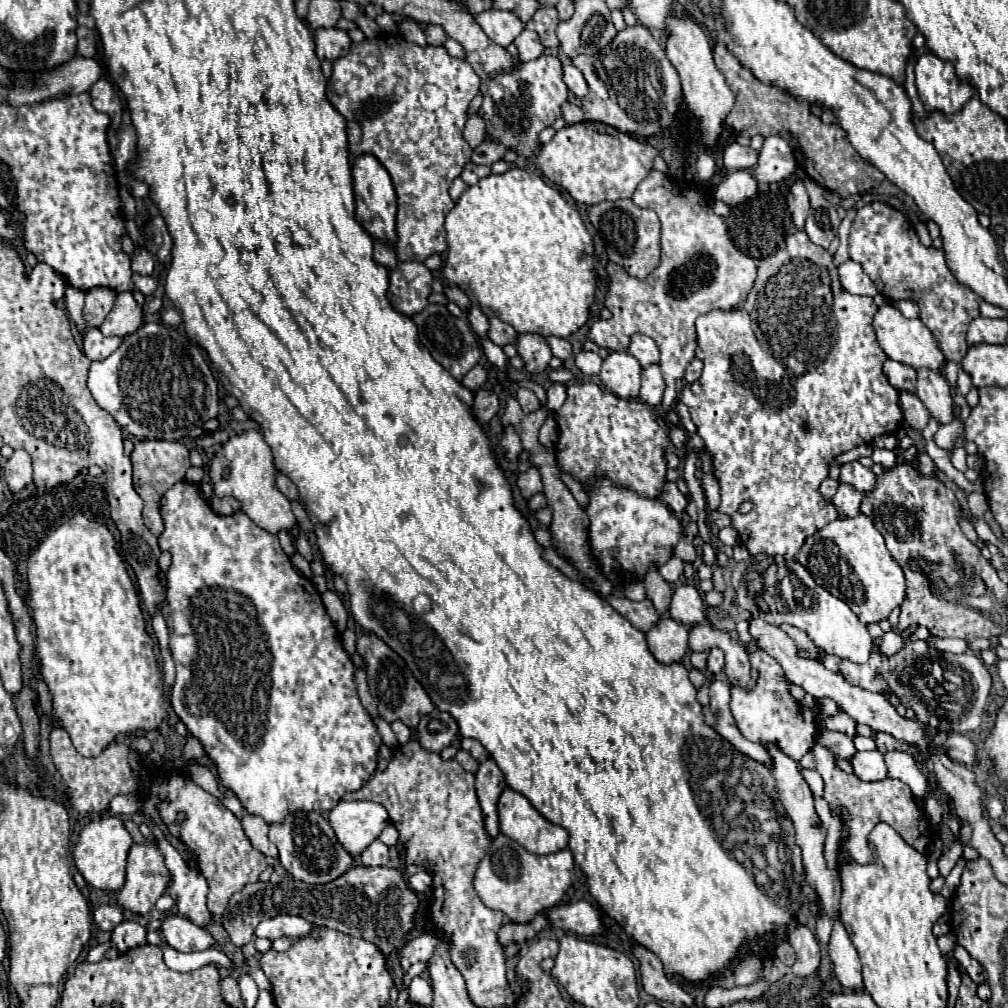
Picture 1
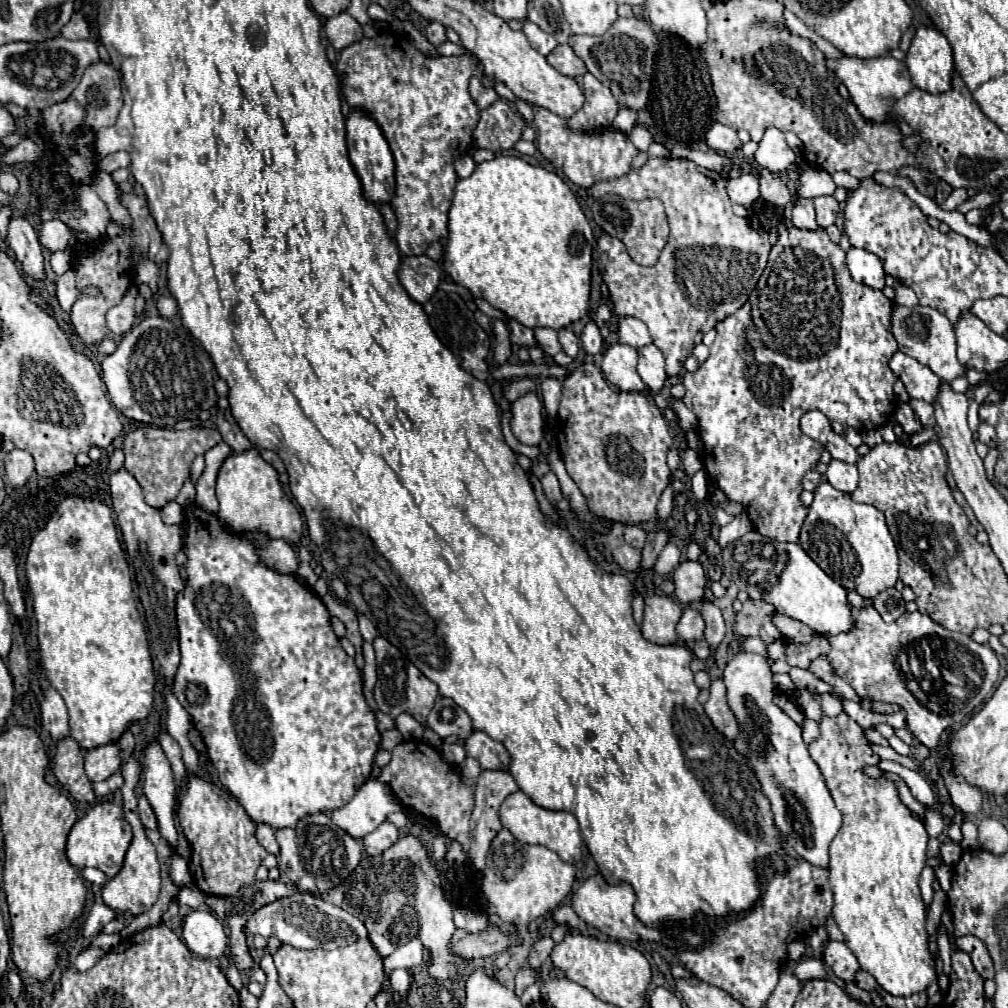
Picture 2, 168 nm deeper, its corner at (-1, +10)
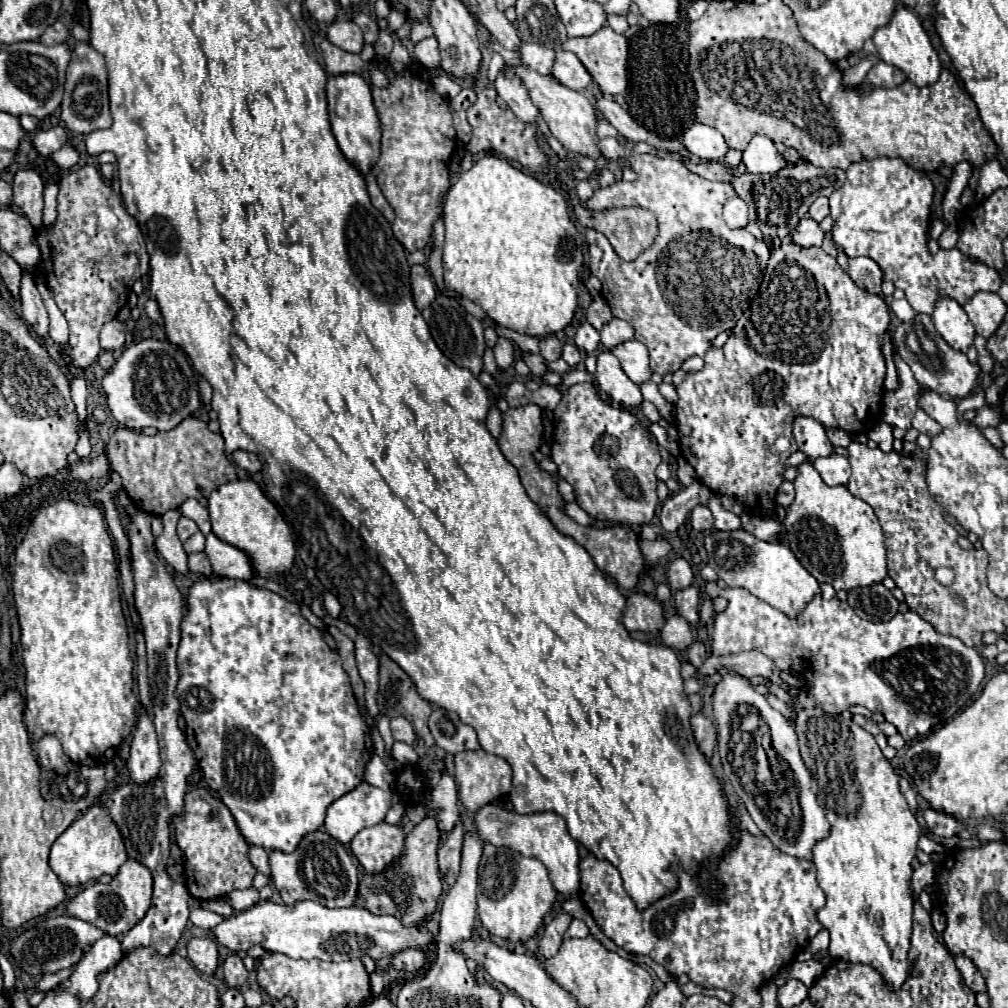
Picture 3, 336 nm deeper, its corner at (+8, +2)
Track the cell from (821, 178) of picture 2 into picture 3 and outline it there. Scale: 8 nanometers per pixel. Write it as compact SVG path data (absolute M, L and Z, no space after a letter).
M875 158L875 160L859 160L847 168L845 184L829 196L831 202L831 218L833 218L833 240L837 246L845 250L849 258L869 256L873 258L881 270L885 272L885 280L891 280L897 288L905 290L905 298L913 306L913 310L931 314L933 302L937 294L945 290L951 298L965 304L977 290L993 290L997 292L1001 286L1001 276L979 262L971 262L959 250L939 250L935 256L927 252L927 228L929 214L933 204L935 186L927 172L909 166L903 158Z

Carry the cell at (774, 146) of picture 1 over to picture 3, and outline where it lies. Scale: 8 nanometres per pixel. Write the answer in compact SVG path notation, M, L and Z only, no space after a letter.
M753 136L747 150L743 152L743 162L751 174L775 174L787 164L777 152L775 144L765 136Z

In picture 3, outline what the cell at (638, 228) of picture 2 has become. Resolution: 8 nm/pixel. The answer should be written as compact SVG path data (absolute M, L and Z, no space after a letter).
M575 206L573 208L575 212L575 218L581 226L585 228L595 228L595 230L601 230L611 246L615 248L615 252L623 258L623 260L633 260L641 254L641 250L649 248L653 244L653 238L657 236L657 220L653 218L653 214L649 214L649 210L641 210L641 208L613 208L613 210L607 210L607 212L593 212L585 206Z

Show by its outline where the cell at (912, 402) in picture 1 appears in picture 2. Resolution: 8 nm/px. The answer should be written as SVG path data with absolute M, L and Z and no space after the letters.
M910 398L908 404L910 404L910 408L916 412L916 416L920 418L920 422L922 422L924 428L932 428L932 426L936 424L932 404L928 404L928 402L924 402L924 400L916 400L916 398Z

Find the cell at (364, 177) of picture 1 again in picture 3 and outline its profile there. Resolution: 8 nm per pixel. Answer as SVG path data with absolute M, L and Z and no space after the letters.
M337 74L337 76L327 76L325 90L329 100L329 120L333 134L339 142L339 148L343 150L345 158L349 158L361 172L373 170L379 154L381 128L371 98L371 86L359 74Z

